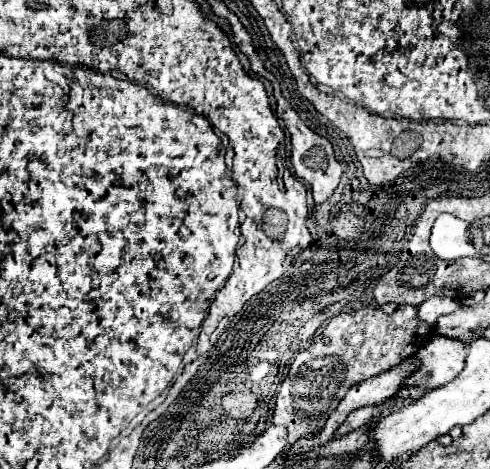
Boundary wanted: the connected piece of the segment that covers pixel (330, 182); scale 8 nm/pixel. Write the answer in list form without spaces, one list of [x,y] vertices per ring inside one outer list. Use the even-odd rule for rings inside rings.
[[[274,82],[274,98],[278,102],[276,114],[284,120],[284,126],[290,132],[290,144],[292,144],[290,162],[294,166],[294,176],[296,178],[302,178],[306,184],[310,184],[310,190],[312,190],[312,196],[314,196],[314,202],[316,204],[324,204],[334,194],[334,190],[336,190],[336,186],[340,182],[340,174],[342,174],[342,168],[340,168],[340,164],[334,158],[334,150],[332,150],[332,146],[330,146],[330,142],[326,138],[314,134],[298,118],[298,114],[292,110],[292,106],[288,104],[288,100],[280,94],[280,86],[276,82]]]

